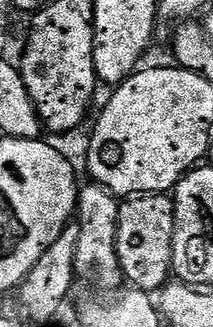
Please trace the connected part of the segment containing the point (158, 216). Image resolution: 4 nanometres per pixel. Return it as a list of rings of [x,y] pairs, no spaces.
[[[137,194],[120,202],[118,228],[116,229],[116,255],[120,261],[120,273],[133,287],[147,292],[159,292],[169,285],[173,277],[172,249],[176,231],[176,204],[168,194]]]

